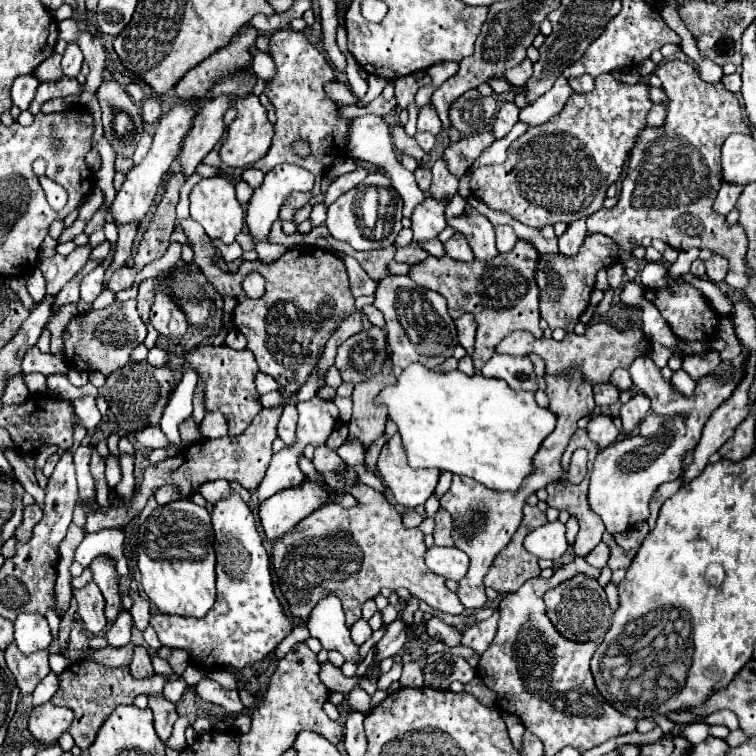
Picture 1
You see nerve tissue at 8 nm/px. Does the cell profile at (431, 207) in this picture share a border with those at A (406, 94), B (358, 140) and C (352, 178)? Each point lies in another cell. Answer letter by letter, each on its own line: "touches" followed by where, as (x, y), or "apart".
A: apart
B: touches (417, 205)
C: apart

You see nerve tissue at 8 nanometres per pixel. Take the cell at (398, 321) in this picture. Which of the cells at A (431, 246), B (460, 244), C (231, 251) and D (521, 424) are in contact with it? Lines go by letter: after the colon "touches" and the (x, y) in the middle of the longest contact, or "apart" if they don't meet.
A: apart
B: apart
C: apart
D: touches (419, 364)

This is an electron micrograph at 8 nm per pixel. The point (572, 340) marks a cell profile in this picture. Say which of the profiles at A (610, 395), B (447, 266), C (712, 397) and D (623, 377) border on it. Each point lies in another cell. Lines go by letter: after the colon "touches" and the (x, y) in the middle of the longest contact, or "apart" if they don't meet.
A: touches (601, 382)
B: touches (516, 330)
C: touches (635, 359)
D: touches (615, 369)

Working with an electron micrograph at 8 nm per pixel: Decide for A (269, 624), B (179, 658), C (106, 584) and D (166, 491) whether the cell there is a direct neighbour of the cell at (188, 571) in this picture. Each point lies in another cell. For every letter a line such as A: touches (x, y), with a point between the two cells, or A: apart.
A: touches (215, 578)
B: apart
C: apart
D: touches (170, 502)

